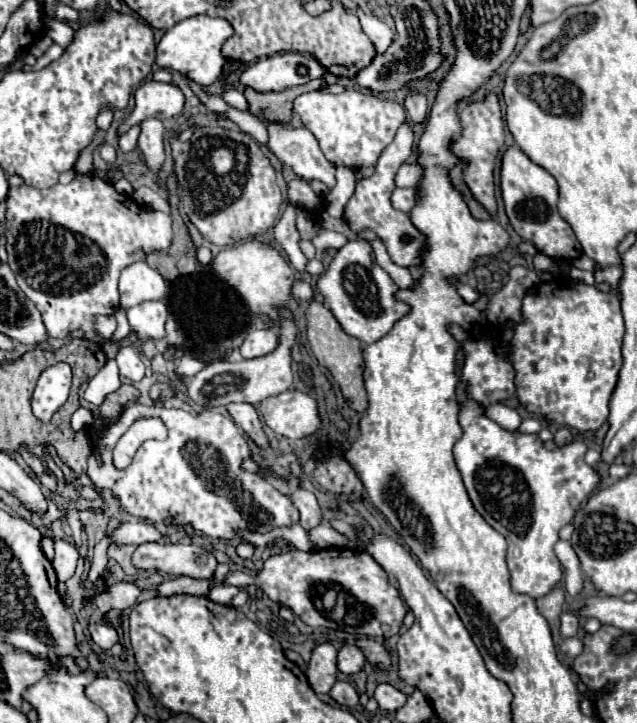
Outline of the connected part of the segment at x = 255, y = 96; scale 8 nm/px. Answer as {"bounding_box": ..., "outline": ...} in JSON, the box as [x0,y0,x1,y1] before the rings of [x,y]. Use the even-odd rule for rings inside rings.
{"bounding_box":[244,73,354,123],"outline":[[[324,73],[320,79],[312,79],[310,83],[304,83],[300,87],[290,87],[288,91],[278,91],[278,93],[258,93],[252,91],[250,87],[244,91],[248,105],[250,105],[250,113],[258,119],[270,119],[270,121],[282,121],[282,123],[290,123],[292,119],[292,101],[306,93],[306,91],[316,91],[322,83],[340,83],[344,87],[352,87],[354,79],[348,77],[336,77],[332,73]]]}

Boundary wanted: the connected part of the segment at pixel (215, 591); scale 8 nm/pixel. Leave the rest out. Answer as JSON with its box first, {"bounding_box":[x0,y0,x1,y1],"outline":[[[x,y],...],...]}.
{"bounding_box":[208,585,239,605],"outline":[[[221,585],[211,589],[208,598],[215,603],[227,605],[239,592],[239,588],[232,585]]]}

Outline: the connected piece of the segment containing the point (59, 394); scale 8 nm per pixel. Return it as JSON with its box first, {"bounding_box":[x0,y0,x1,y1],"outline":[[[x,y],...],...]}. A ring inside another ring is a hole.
{"bounding_box":[32,363,72,423],"outline":[[[54,363],[52,367],[42,371],[32,397],[32,411],[40,421],[48,423],[52,415],[66,403],[70,381],[72,371],[68,363]]]}

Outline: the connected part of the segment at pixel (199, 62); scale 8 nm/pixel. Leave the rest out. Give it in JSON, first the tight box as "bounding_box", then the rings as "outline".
{"bounding_box":[156,15,234,87],"outline":[[[208,15],[188,17],[164,33],[164,37],[160,39],[156,47],[156,63],[164,69],[186,73],[190,79],[194,79],[202,87],[208,87],[214,81],[218,81],[222,75],[222,69],[226,63],[222,55],[222,45],[232,35],[234,35],[234,29],[226,19],[208,17]]]}

